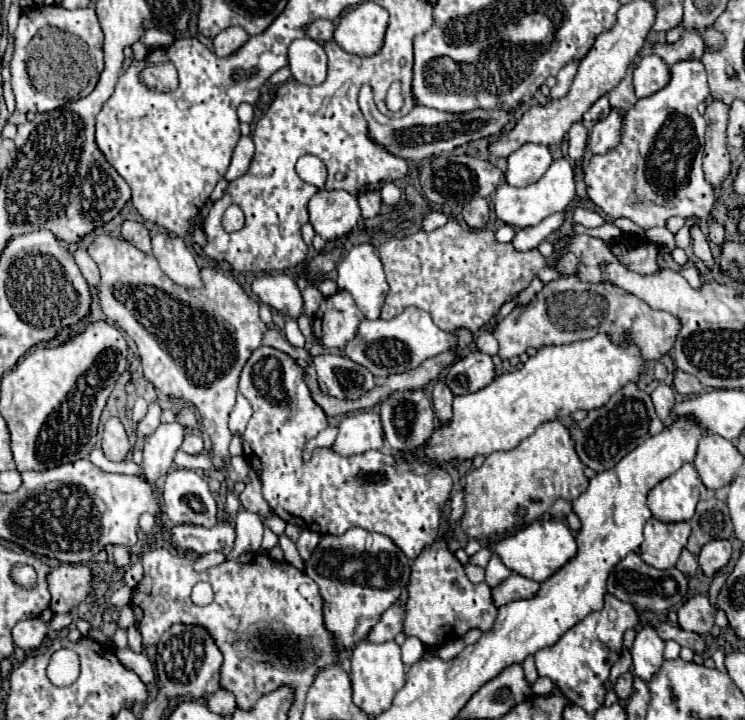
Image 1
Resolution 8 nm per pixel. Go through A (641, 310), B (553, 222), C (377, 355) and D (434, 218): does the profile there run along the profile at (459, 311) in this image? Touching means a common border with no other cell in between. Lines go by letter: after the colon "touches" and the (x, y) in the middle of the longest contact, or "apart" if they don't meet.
A: touches (554, 278)
B: touches (521, 251)
C: touches (420, 309)
D: touches (437, 227)

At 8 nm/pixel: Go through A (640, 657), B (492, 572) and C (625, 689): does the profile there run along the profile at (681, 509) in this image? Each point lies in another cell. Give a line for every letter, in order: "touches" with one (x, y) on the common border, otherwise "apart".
A: apart
B: apart
C: apart

